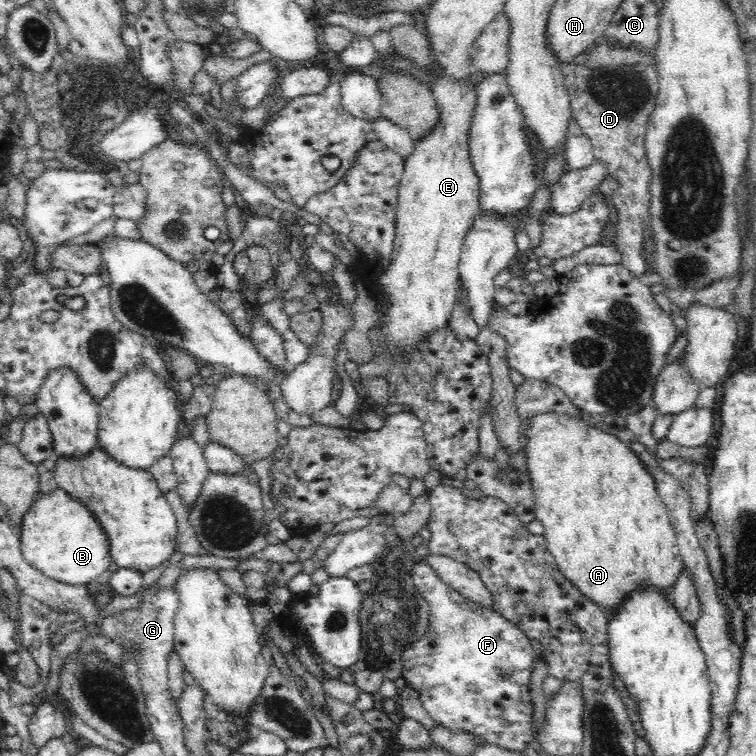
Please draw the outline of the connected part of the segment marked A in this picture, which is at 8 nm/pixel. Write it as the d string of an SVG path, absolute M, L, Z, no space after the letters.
M555 412L532 416L523 436L526 436L523 448L536 504L536 520L544 525L543 538L564 577L584 596L596 604L604 604L610 612L641 585L650 585L671 596L685 568L676 532L670 523L668 507L660 501L656 481L627 443L600 427L588 425L582 417L570 418Z

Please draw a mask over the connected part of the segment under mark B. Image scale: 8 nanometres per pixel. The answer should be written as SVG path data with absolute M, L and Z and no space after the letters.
M60 487L46 494L38 495L28 512L24 514L20 549L22 550L24 561L40 571L43 576L64 582L69 586L88 585L102 573L108 571L113 562L112 557L110 557L108 535L104 533L100 523L96 521L96 516L84 504L78 502L76 498L72 498L70 494Z

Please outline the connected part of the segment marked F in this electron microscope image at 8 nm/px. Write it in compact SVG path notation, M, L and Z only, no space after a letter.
M420 561L408 571L416 592L428 602L430 616L428 632L404 650L399 659L401 676L406 684L418 691L422 706L437 726L471 734L475 746L487 742L510 752L523 752L526 744L534 739L530 677L534 661L538 658L527 634L492 608L482 606L444 585L427 562Z

